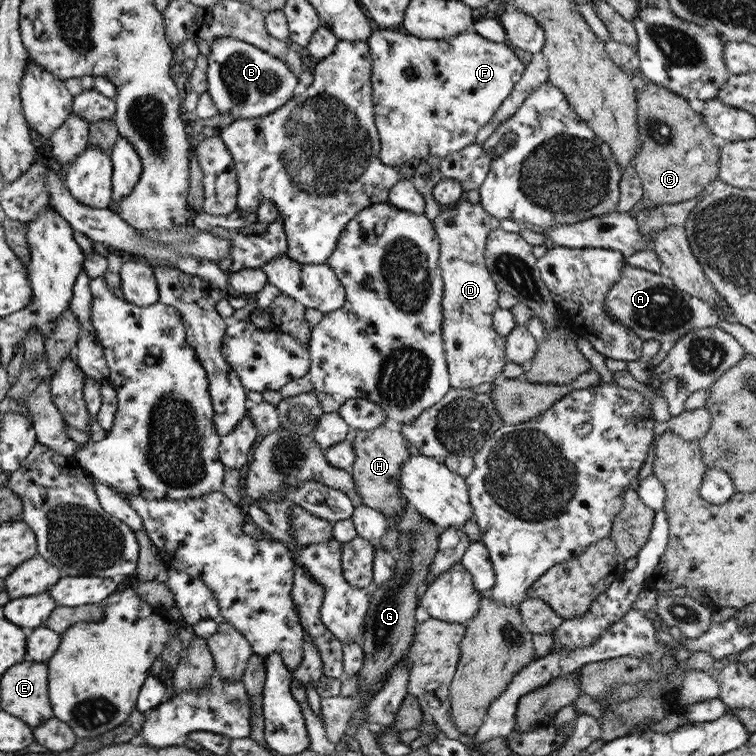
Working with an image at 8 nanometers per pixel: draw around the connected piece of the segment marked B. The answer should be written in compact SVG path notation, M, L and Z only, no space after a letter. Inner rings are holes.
M216 38L207 58L207 92L218 113L234 120L262 118L288 103L298 84L298 76L285 61L267 54L260 48L236 38Z

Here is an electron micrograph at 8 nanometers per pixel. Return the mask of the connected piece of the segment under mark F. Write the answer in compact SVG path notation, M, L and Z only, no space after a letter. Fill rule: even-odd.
M375 27L367 43L372 58L372 102L381 142L380 160L386 166L397 167L412 157L426 160L436 155L443 159L474 143L480 128L492 120L526 70L508 43L494 42L474 32L426 40L400 29Z

